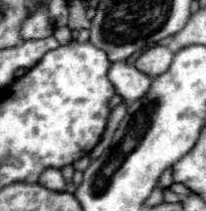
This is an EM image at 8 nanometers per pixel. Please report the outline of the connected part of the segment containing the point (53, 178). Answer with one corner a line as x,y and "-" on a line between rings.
49,168
49,170
45,170
41,174
39,184
49,188
49,190
53,190
53,192
65,192
65,180
63,180
63,176
61,176
59,170
53,170
53,168

